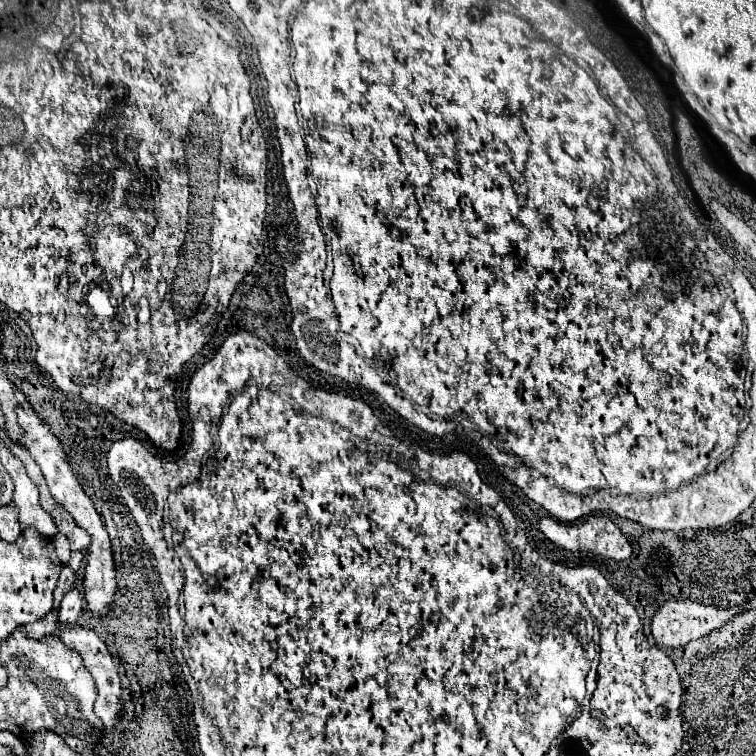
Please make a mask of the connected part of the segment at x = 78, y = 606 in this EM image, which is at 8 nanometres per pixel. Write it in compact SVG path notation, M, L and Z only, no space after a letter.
M72 587L62 599L62 605L60 605L60 611L58 611L58 623L60 625L72 625L78 619L72 619L72 617L66 617L66 615L80 615L80 613L82 613L82 593L80 593L78 587Z

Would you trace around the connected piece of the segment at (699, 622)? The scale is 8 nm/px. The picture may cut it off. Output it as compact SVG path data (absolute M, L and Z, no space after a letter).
M672 599L666 601L652 617L650 621L650 629L652 629L652 637L656 641L658 647L682 647L692 639L700 639L708 633L712 633L714 629L720 629L726 621L730 621L736 613L740 613L736 607L716 607L716 605L708 605L708 603L696 603L696 601L688 601L688 599Z

